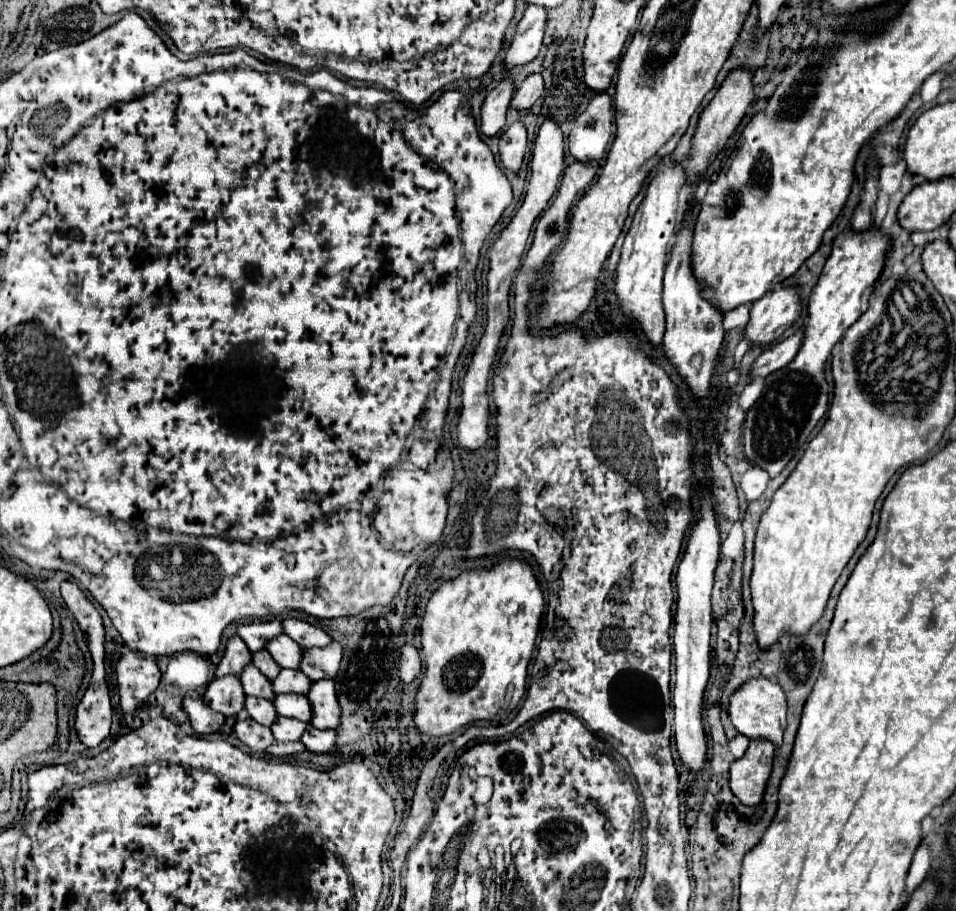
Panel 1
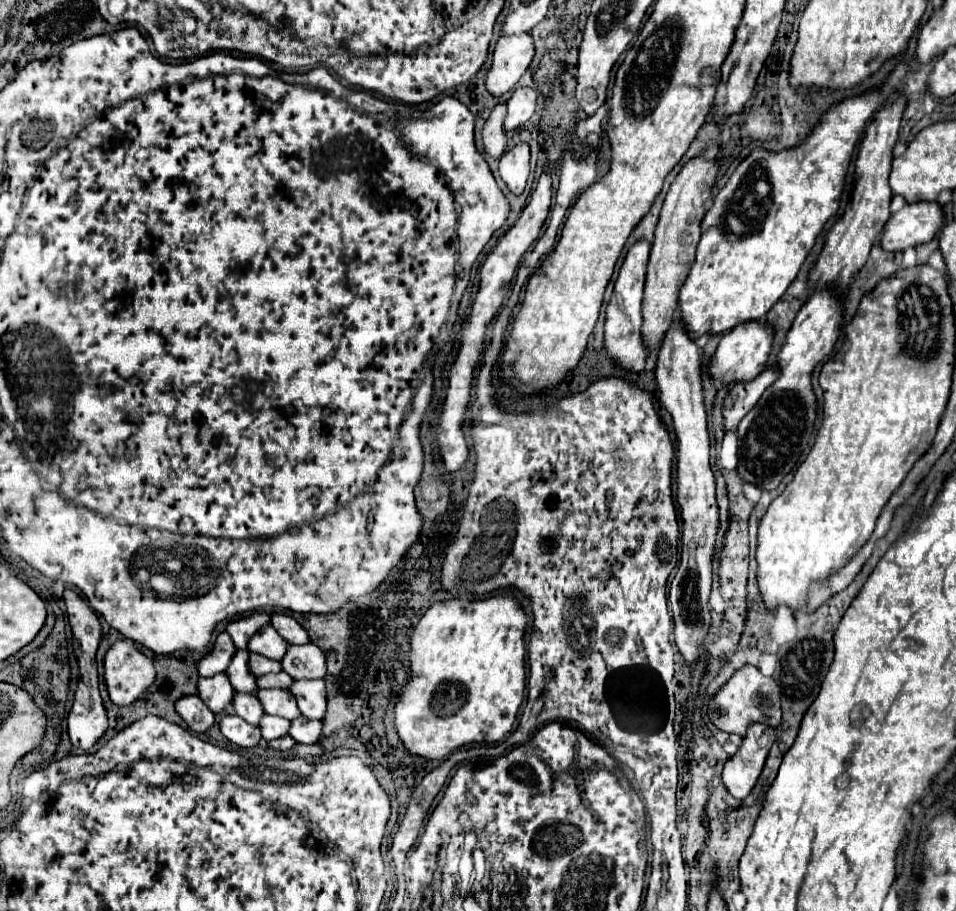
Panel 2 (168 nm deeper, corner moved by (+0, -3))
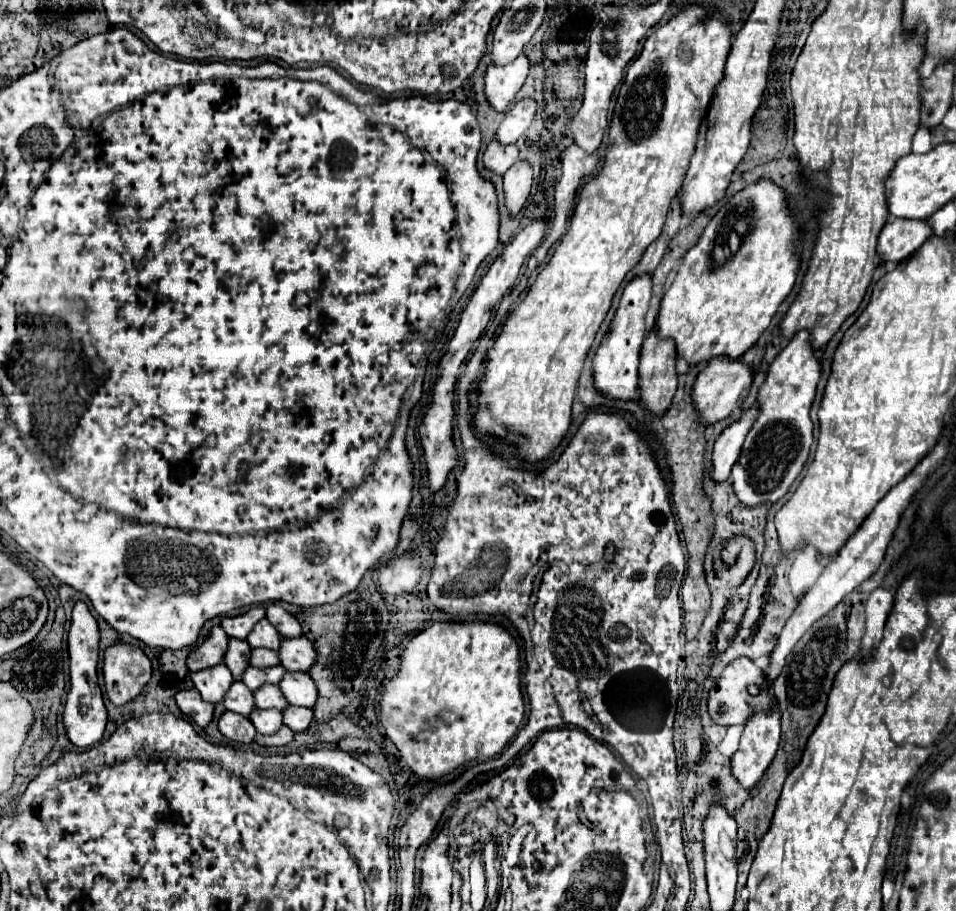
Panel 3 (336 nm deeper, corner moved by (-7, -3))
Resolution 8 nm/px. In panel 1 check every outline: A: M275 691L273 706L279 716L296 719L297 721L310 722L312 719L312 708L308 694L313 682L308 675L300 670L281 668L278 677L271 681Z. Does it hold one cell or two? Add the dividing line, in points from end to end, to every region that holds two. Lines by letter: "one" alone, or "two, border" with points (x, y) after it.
A: two, border (275, 694), (298, 693), (306, 696)

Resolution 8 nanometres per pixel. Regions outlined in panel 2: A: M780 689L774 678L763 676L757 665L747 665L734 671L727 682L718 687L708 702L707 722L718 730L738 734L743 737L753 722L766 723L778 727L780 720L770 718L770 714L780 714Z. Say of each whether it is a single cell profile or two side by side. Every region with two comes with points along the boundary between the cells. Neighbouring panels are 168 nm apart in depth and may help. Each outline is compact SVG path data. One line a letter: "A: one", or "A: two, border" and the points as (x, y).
A: one

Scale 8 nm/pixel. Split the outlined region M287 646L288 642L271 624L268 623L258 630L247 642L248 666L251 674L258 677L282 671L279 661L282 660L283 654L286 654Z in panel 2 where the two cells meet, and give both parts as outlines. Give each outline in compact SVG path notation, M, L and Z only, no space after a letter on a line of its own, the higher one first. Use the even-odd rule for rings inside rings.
M269 623L252 635L247 642L249 652L255 652L277 661L282 660L287 646L288 642Z
M249 652L248 666L251 674L255 677L282 671L279 661L266 658L266 656L256 654L255 652Z

